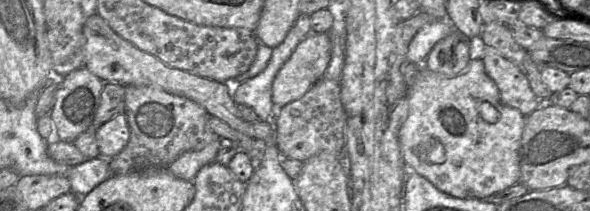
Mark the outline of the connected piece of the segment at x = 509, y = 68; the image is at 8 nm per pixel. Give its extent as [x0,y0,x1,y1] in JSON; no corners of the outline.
[481,45,543,117]

